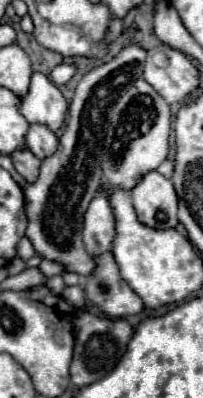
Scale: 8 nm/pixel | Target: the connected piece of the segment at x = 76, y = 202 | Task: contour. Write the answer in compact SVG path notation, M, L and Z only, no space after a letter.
M130 45L122 49L112 61L92 69L80 79L68 109L70 119L60 137L58 151L42 161L38 181L22 187L24 193L28 191L28 195L24 195L28 215L26 237L32 241L40 257L62 263L62 267L66 267L70 273L90 275L94 269L94 261L82 243L84 213L90 205L90 199L94 199L102 185L102 169L98 161L102 157L102 141L112 119L114 103L128 91L134 79L142 75L144 61L146 51L138 45Z

